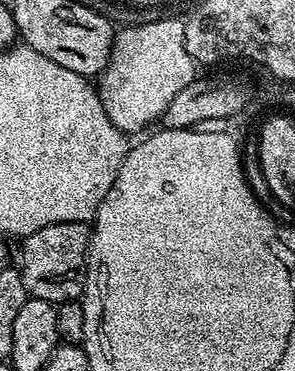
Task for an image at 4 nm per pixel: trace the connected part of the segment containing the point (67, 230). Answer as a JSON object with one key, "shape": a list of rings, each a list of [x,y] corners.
{"shape":[[[60,222],[36,230],[36,234],[25,237],[22,244],[22,264],[20,271],[27,293],[35,300],[47,300],[52,305],[63,304],[69,300],[79,299],[86,286],[86,250],[90,247],[91,229],[80,222]]]}

